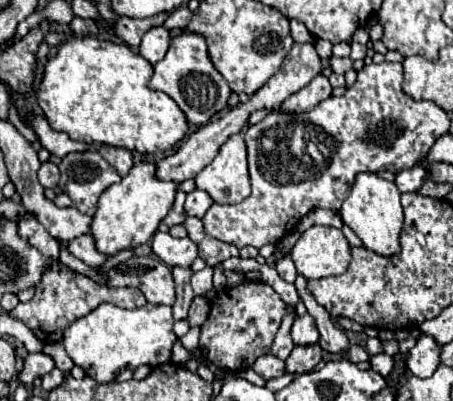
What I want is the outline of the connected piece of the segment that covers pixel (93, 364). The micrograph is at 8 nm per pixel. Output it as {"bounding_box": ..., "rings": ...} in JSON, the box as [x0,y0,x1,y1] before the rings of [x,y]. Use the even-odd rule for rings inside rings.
{"bounding_box":[62,304,176,384],"rings":[[[100,304],[90,314],[72,322],[62,338],[62,344],[76,366],[98,384],[112,382],[124,368],[136,370],[142,364],[160,366],[170,360],[176,334],[172,330],[172,308],[162,304],[146,304],[126,310],[114,304]]]}

